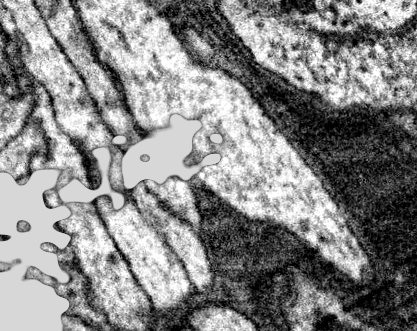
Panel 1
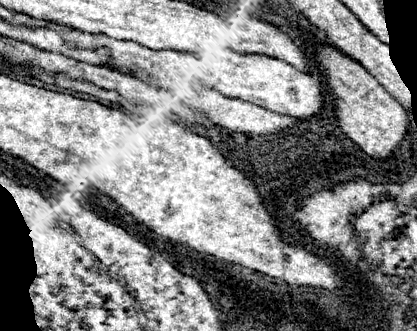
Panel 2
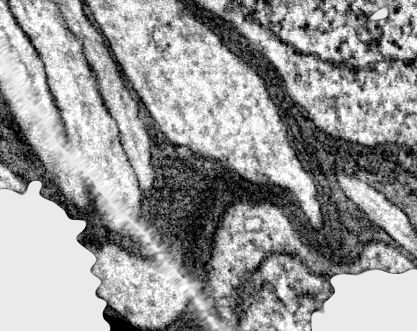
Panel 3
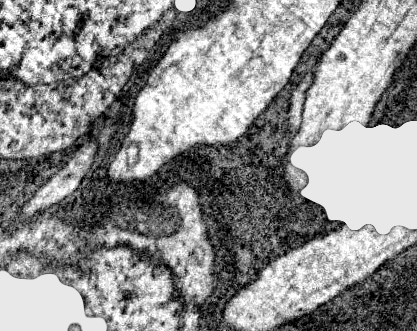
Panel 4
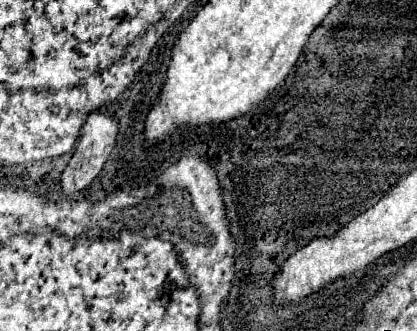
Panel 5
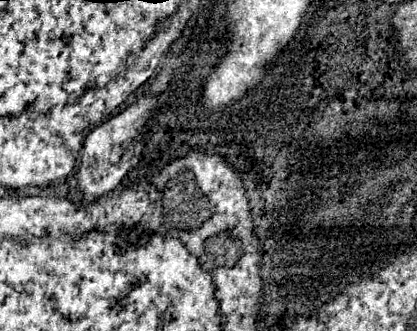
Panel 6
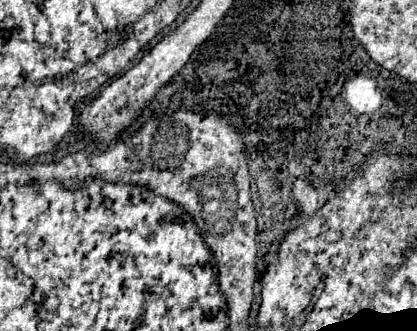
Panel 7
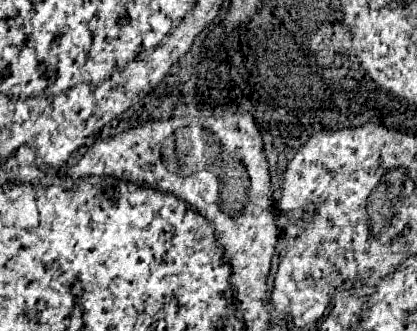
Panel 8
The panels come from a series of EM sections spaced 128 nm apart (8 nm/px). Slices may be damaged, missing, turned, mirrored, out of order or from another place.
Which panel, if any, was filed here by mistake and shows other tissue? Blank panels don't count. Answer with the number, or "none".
none

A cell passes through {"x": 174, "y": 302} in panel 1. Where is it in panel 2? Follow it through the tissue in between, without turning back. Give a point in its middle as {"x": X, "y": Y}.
{"x": 271, "y": 82}

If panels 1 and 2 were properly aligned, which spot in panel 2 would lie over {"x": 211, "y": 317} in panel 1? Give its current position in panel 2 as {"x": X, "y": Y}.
{"x": 369, "y": 137}

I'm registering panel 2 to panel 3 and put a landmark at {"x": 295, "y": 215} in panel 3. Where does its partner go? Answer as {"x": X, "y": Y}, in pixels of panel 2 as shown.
{"x": 291, "y": 249}

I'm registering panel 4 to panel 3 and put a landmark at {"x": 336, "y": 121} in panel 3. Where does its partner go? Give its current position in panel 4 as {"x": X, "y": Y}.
{"x": 69, "y": 128}

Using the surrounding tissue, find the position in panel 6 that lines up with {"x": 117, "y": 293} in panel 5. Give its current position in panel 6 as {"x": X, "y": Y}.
{"x": 126, "y": 310}

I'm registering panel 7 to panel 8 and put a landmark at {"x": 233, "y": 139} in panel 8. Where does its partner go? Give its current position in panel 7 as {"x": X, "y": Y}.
{"x": 220, "y": 122}

